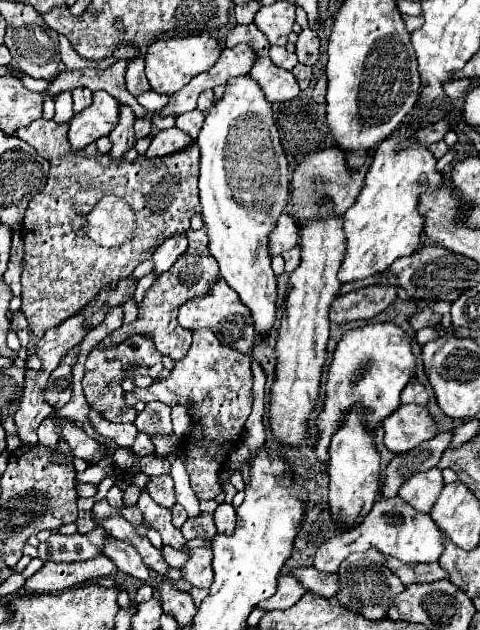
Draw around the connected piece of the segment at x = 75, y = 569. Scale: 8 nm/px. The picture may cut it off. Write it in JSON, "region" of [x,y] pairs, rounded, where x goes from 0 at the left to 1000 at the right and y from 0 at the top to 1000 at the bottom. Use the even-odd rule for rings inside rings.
{"region":[[[206,881],[185,890],[165,890],[165,894],[98,890],[69,916],[60,916],[52,922],[52,938],[56,941],[131,938],[131,935],[144,935],[173,922],[185,922],[185,919],[235,913],[240,906],[244,906],[240,897],[219,881]]]}

